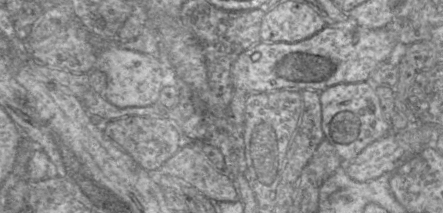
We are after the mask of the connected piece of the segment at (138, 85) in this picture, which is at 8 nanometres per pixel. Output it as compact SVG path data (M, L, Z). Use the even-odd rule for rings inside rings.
M106 45L98 54L94 69L106 75L107 85L103 98L118 108L145 107L158 103L159 94L164 86L163 64L151 55Z

